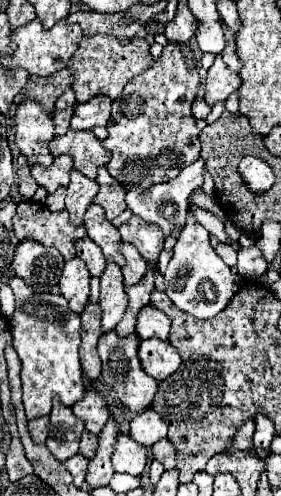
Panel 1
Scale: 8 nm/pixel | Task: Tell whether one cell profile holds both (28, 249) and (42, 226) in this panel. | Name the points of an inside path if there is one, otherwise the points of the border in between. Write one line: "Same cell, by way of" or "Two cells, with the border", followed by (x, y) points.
Two cells, with the border (20, 241), (25, 240), (25, 238), (32, 238), (47, 248), (57, 248), (63, 255), (64, 261)

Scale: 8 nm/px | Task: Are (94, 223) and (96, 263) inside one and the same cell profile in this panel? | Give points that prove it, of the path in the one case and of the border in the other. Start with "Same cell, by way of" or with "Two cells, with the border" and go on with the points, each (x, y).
Two cells, with the border (85, 234), (91, 240), (93, 240), (93, 242), (97, 244), (99, 248), (101, 248), (103, 256), (105, 257), (105, 260), (108, 262)

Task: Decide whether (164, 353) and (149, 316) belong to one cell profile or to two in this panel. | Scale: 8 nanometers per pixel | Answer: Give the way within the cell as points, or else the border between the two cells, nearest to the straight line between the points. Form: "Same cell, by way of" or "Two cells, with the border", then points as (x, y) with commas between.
Two cells, with the border (140, 339), (149, 339), (155, 337), (159, 340), (169, 341)

